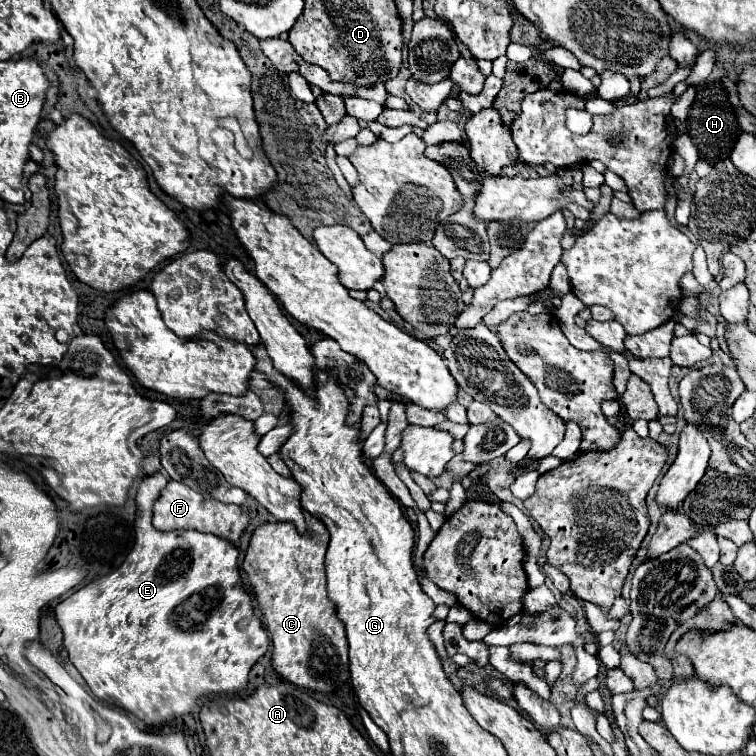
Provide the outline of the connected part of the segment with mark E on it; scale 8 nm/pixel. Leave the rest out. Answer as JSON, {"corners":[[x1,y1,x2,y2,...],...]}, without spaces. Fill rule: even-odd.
{"corners":[[151,474,145,476,139,484,137,490,137,514,135,514,135,544,129,552,129,556,123,560,123,564,113,570,111,574,83,586,81,590,77,590,75,594,71,594,67,600,63,600,61,604,57,604,55,608,55,616,59,626,63,628,63,644,69,652,69,660,73,662,73,666,79,670,79,674,83,676,83,680,87,682,89,690,103,702,115,704,125,708,127,712,135,714,141,722,145,722,147,726,159,726,161,722,173,720,175,716,183,716,191,712,191,706,205,694,219,694,219,692,229,692,229,694,237,694,241,690,245,690,247,686,247,674,251,670,251,666,267,652,267,632,263,630,259,618,253,612,253,604,251,604,251,596,243,590,243,582,241,582,241,574,237,568,237,556,239,550,227,542,225,538,219,538,215,534,203,534,203,532,195,532,195,530,175,530,175,532,161,532,151,524,151,508,155,504,155,500,159,498,161,490,165,488,169,480,163,474]]}

